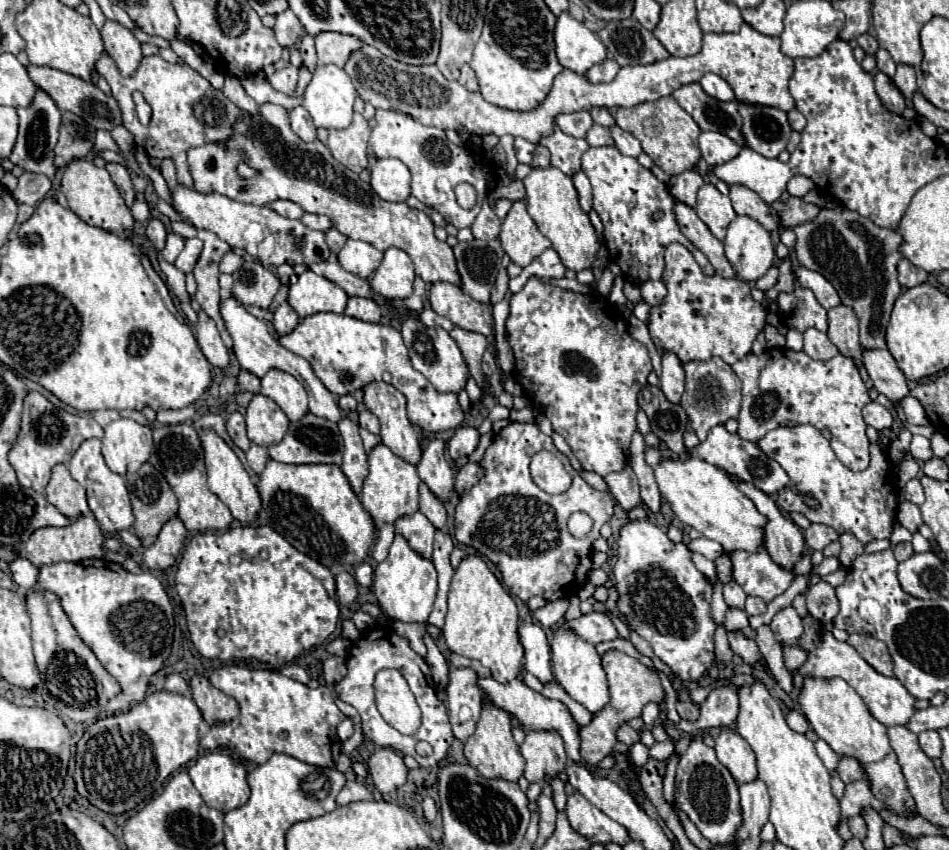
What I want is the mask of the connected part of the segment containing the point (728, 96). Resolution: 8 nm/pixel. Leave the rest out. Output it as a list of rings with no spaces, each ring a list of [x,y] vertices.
[[[707,73],[703,75],[703,79],[699,81],[699,85],[703,87],[703,91],[719,101],[733,101],[733,89],[729,87],[729,83],[725,79],[721,79],[715,73]]]

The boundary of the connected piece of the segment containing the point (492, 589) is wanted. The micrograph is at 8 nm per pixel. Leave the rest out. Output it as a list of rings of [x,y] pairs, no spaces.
[[[479,555],[465,557],[451,579],[449,609],[443,625],[447,647],[457,655],[479,659],[481,665],[491,671],[495,681],[509,683],[523,667],[523,647],[517,637],[517,625],[517,605],[489,571],[487,563]]]

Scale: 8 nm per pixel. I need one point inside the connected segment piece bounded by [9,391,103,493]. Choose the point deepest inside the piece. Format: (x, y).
(48, 436)

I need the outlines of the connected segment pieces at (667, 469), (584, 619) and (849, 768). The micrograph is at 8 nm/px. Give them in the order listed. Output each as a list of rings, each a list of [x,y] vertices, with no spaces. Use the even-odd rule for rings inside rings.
[[[651,447],[645,451],[645,461],[653,467],[659,491],[667,497],[675,515],[689,527],[701,531],[707,539],[721,543],[725,555],[733,553],[733,549],[749,549],[749,553],[753,553],[753,549],[765,545],[765,517],[757,513],[753,501],[737,489],[725,471],[695,457],[687,457],[685,461],[665,461],[659,451]]]
[[[595,611],[581,615],[577,619],[563,621],[561,629],[573,629],[573,633],[577,633],[581,639],[589,641],[591,645],[617,637],[617,631],[615,631],[611,619],[605,613],[595,613]]]
[[[841,757],[841,759],[839,759],[837,775],[841,777],[843,783],[853,783],[853,781],[865,779],[865,773],[863,773],[859,761],[853,759],[853,757]]]

